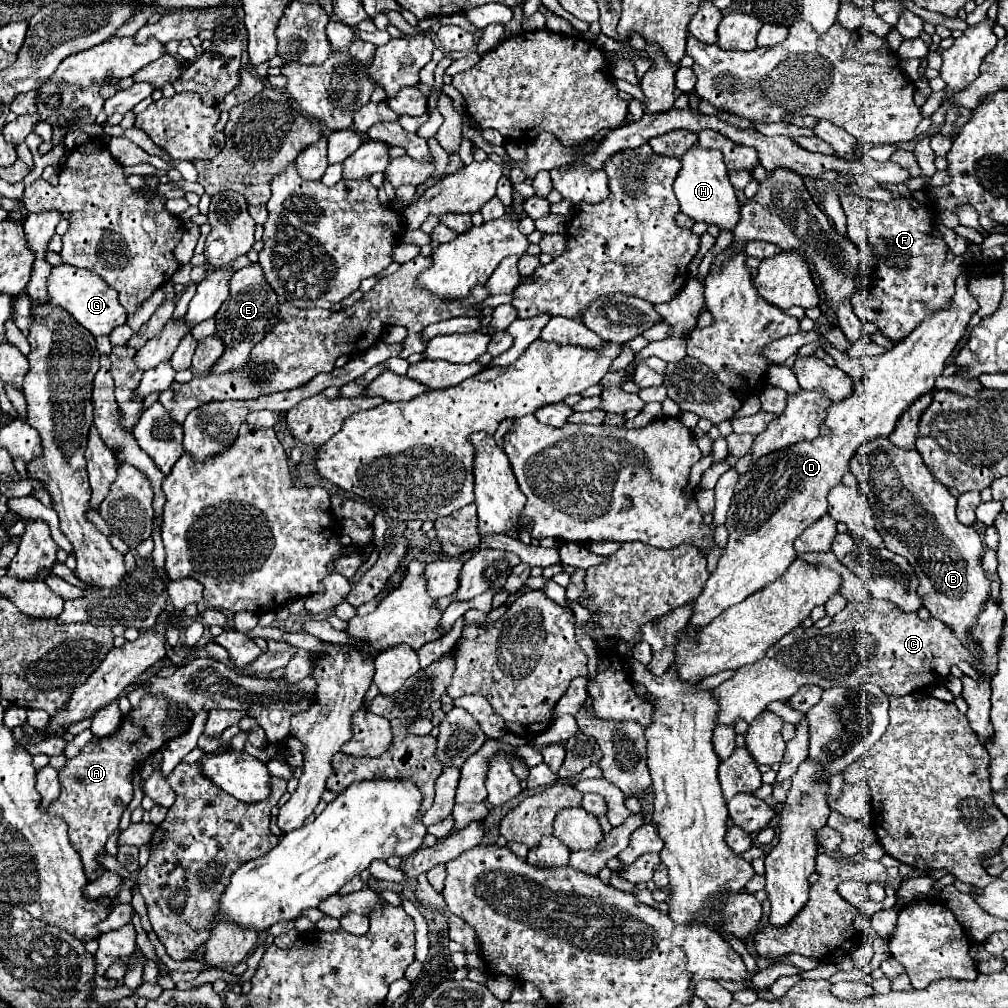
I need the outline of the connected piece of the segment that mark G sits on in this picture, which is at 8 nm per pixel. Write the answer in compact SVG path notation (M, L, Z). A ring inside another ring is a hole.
M59 263L51 269L47 281L47 301L45 303L31 301L31 315L47 317L49 313L53 313L53 309L65 309L67 313L71 313L73 319L79 321L79 325L83 325L95 337L109 335L117 325L123 325L127 321L127 313L119 303L117 293L101 277L97 277L89 269L79 269L67 263Z

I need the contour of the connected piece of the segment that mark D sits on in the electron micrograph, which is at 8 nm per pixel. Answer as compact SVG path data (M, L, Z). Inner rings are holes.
M963 275L957 277L955 287L957 291L949 309L927 317L909 337L877 357L865 355L851 359L839 353L815 329L778 339L763 349L767 359L773 363L783 363L801 345L821 343L825 351L833 355L837 367L853 379L855 393L841 403L829 405L827 415L821 421L831 431L829 435L819 435L813 441L801 441L777 453L769 453L761 457L749 473L739 477L725 523L729 529L729 543L723 549L717 569L707 579L703 593L695 601L695 613L689 621L691 625L703 627L711 623L717 613L725 611L729 605L741 603L751 593L779 579L797 559L793 549L795 537L799 537L809 525L827 513L827 493L841 483L845 473L849 473L849 463L859 445L869 439L889 437L897 427L901 413L905 413L913 401L935 387L935 379L941 375L957 341L965 335L971 315L979 309L977 301L967 291L967 281Z

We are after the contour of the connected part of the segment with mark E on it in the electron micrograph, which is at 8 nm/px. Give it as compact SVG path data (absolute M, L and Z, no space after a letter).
M259 263L235 271L229 283L229 297L227 301L223 301L215 317L219 339L225 345L231 345L233 341L241 341L241 337L249 337L249 333L259 333L259 331L263 333L265 325L269 325L269 313L273 313L275 305L277 305L277 293L265 281Z

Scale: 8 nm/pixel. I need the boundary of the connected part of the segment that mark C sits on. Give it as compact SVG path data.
M873 599L873 603L867 603L867 605L865 605L865 603L847 603L845 609L839 611L839 613L833 617L831 625L827 625L825 629L815 629L815 627L805 629L805 627L799 625L797 629L793 629L791 633L787 633L777 645L773 645L773 649L769 649L761 661L755 661L753 665L745 665L745 669L737 669L735 675L733 675L731 679L723 681L719 687L715 687L715 689L711 691L711 695L713 695L715 701L719 703L717 725L719 725L719 723L721 723L721 725L735 725L735 721L739 721L739 719L751 723L763 709L767 709L767 705L769 705L771 701L787 701L791 695L795 695L795 693L797 693L803 685L807 685L807 683L819 685L819 687L823 687L823 689L831 689L831 687L855 687L855 685L863 685L863 683L875 683L875 685L879 685L887 695L907 695L907 693L915 693L915 691L919 691L919 689L925 689L925 687L929 687L929 685L939 685L939 683L945 679L945 675L949 675L949 667L955 665L955 663L959 663L959 661L969 661L969 663L973 665L971 653L953 637L953 633L951 633L951 629L949 629L947 625L941 625L939 619L933 619L933 617L931 617L929 621L921 621L917 613L901 611L901 609L899 609L897 605L893 605L891 601Z

